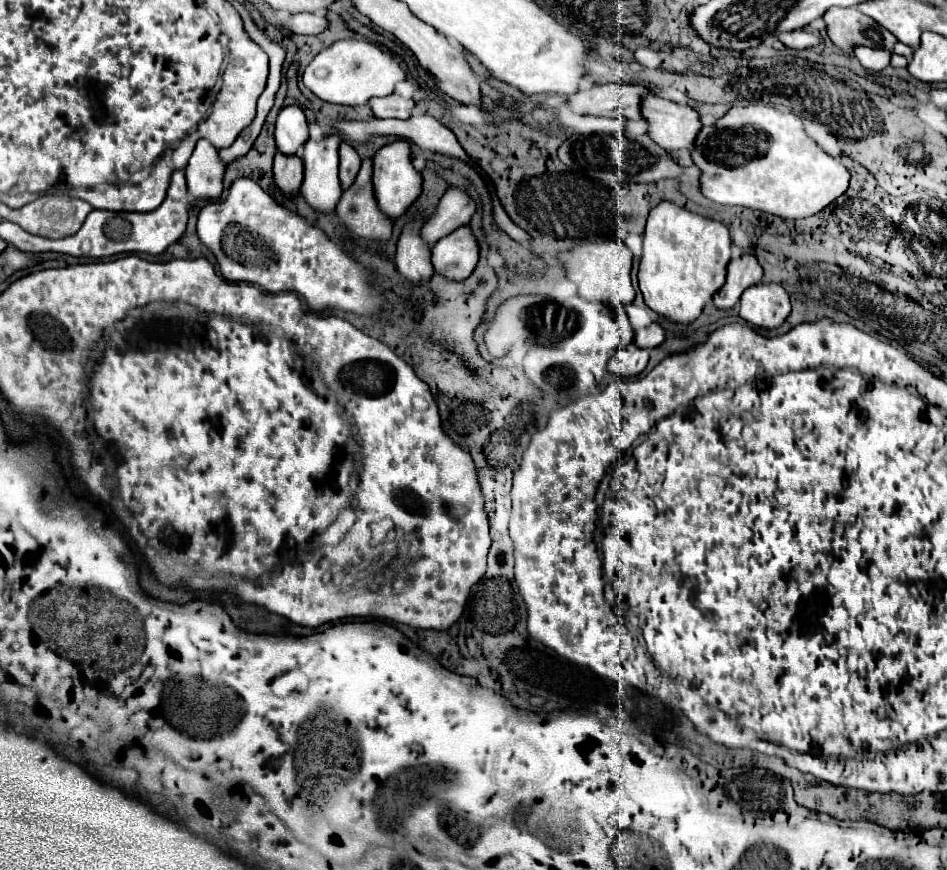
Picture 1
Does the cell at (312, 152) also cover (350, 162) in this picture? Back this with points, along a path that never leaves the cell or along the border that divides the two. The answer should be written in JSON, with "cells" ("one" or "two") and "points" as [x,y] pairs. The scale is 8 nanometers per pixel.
{"cells":"two","points":[[343,141],[340,144],[338,150],[340,161],[338,176],[341,187],[344,190]]}

